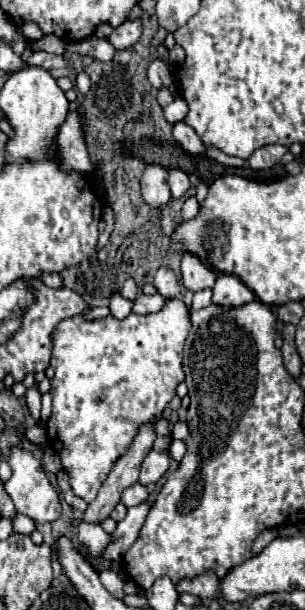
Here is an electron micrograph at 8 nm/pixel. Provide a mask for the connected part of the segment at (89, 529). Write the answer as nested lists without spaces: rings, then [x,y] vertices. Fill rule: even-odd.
[[[84,521],[78,527],[78,539],[80,539],[80,543],[84,543],[88,547],[90,555],[94,555],[94,557],[102,557],[108,543],[112,543],[112,535],[106,533],[100,525],[84,523]]]

